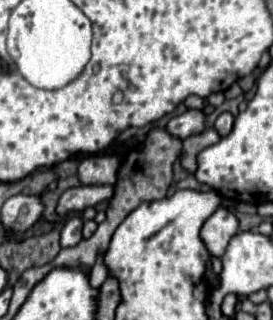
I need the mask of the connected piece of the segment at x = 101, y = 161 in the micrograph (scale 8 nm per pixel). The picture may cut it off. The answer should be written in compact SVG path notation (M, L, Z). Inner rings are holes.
M96 154L88 156L80 162L78 178L82 184L100 186L100 184L114 184L116 174L120 168L120 158L112 154Z

